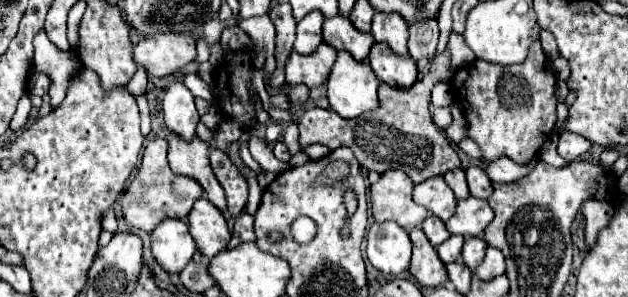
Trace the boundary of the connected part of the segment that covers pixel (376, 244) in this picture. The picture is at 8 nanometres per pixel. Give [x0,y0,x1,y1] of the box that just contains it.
[366,222,412,274]

